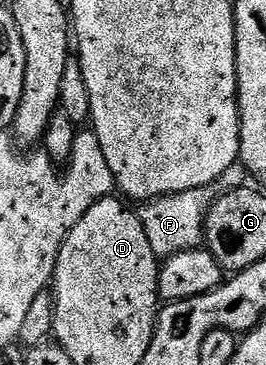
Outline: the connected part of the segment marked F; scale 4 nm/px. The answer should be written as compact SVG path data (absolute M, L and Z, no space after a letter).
M243 163L231 165L218 181L190 192L171 194L168 197L156 198L139 207L142 228L146 228L146 240L150 240L150 248L157 259L163 260L183 250L195 250L204 242L204 221L208 209L227 191L237 190L247 185L248 173Z

